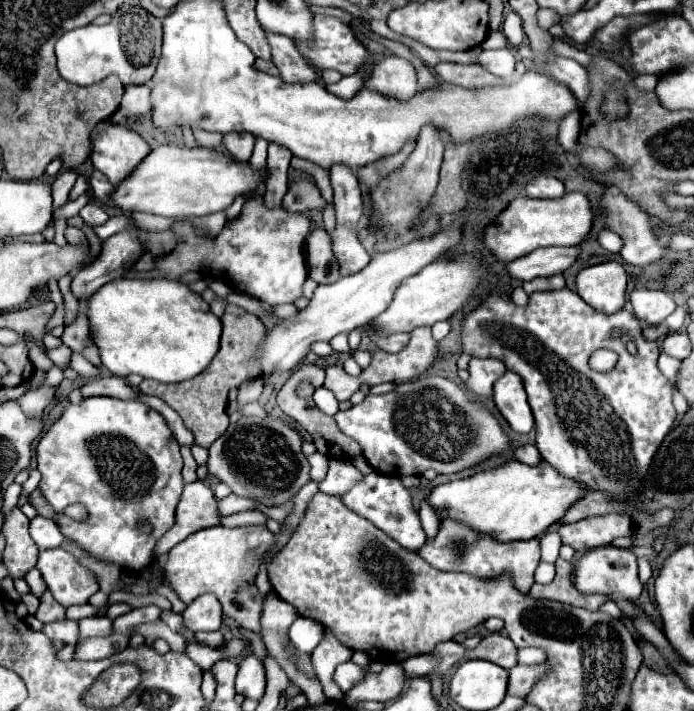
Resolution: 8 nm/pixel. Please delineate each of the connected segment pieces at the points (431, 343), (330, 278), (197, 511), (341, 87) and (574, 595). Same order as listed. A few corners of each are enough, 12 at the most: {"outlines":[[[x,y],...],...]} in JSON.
{"outlines":[[[429,328],[411,332],[397,352],[373,352],[371,380],[407,382],[437,356]],[[317,228],[309,234],[309,278],[333,284],[341,278],[333,240]],[[185,484],[175,524],[157,540],[153,556],[167,554],[195,530],[221,524],[213,490]],[[361,74],[327,84],[329,92],[351,98],[363,88]],[[557,558],[551,584],[533,584],[529,598],[599,610],[605,598],[571,586],[571,564]]]}

